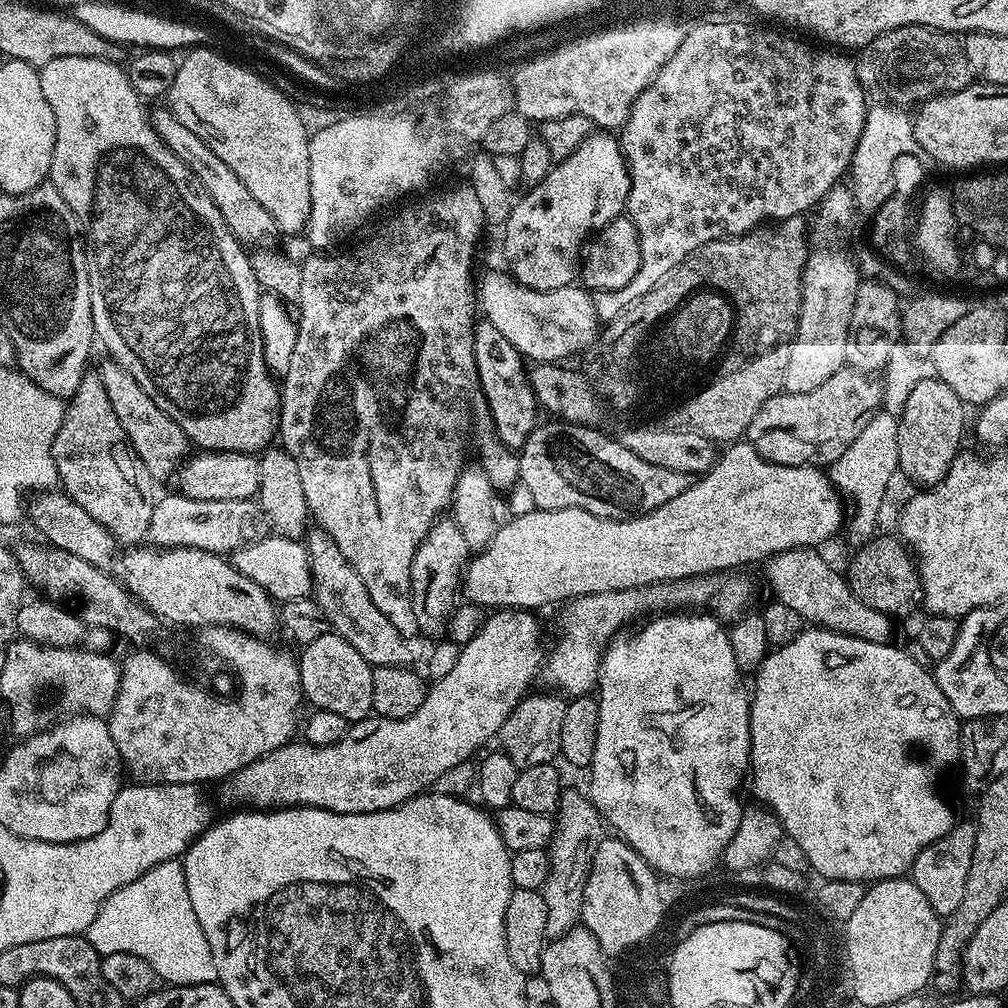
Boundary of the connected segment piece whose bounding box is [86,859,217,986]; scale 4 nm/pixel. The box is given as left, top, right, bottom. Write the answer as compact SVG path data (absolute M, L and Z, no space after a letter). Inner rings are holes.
M179 859L167 860L146 870L142 878L134 878L134 882L110 894L110 898L102 902L94 922L90 922L86 935L90 946L94 946L101 957L110 954L134 954L138 958L146 958L146 962L154 966L157 977L165 985L217 983L210 942L206 942L206 934L202 934L202 926L194 915L194 906L190 906L190 890L186 890L186 874Z

